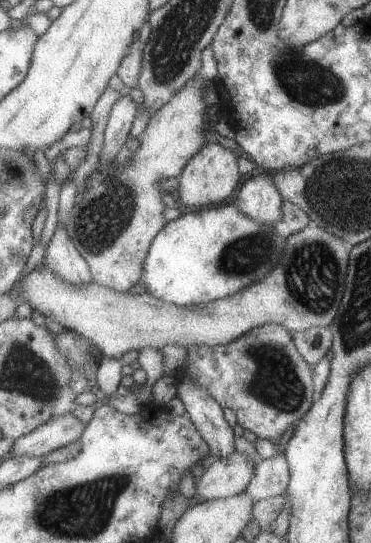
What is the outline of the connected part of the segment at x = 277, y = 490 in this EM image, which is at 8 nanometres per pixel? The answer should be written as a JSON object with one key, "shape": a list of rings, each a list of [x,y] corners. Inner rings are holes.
{"shape":[[[283,452],[259,461],[255,467],[254,479],[246,487],[248,494],[252,495],[255,501],[273,496],[283,496],[290,480],[290,469],[288,461]]]}

